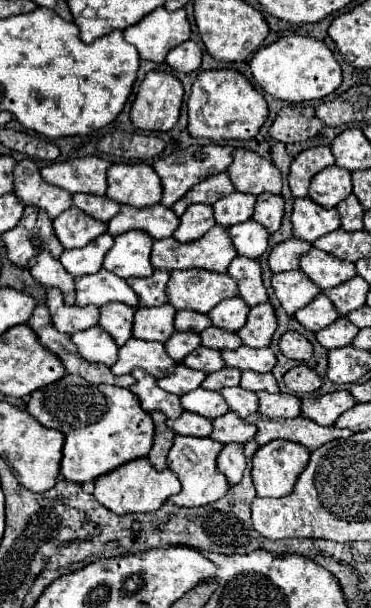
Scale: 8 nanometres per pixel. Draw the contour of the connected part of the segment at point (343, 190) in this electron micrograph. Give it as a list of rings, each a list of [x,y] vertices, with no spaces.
[[[329,166],[313,176],[309,186],[309,198],[323,208],[335,208],[351,194],[351,174],[345,168]]]

